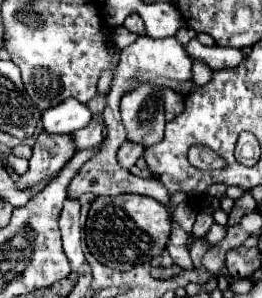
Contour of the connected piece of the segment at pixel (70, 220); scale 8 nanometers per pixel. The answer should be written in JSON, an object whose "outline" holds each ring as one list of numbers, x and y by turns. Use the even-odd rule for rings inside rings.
{"outline":[[65,201,59,219,63,235,63,251,71,263,71,273,79,275,79,269,85,265,85,255,81,251,81,225,79,225,79,201]]}

